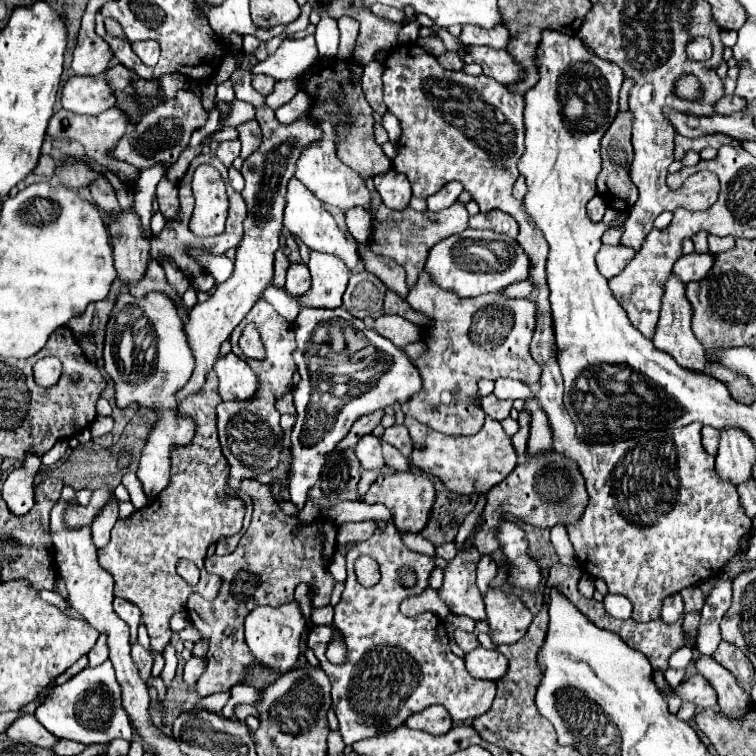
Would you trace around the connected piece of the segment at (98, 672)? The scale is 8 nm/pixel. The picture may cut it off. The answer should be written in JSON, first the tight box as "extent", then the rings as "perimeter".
{"extent":[34,660,134,746],"perimeter":[[[106,660],[96,668],[84,668],[68,682],[56,686],[34,712],[36,720],[52,734],[60,738],[72,738],[74,742],[92,746],[92,744],[106,744],[114,738],[124,738],[132,742],[134,730],[130,726],[128,714],[122,708],[120,700],[120,684],[114,676],[112,662]]]}

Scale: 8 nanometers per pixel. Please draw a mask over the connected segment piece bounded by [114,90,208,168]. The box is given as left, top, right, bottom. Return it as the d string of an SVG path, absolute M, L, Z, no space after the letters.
M180 90L176 98L166 100L164 104L166 106L156 106L154 110L144 114L140 122L128 126L124 138L114 148L114 156L118 160L124 160L136 168L148 168L156 162L164 162L166 166L170 166L188 146L192 132L202 128L208 120L208 112L204 110L200 98L192 90Z

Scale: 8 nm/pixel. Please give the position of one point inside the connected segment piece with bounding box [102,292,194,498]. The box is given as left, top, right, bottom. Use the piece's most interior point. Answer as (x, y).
(145, 353)

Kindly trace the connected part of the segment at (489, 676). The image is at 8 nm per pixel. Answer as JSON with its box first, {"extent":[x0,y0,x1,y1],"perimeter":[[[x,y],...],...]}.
{"extent":[464,646,508,682],"perimeter":[[[482,646],[468,652],[464,656],[464,662],[466,662],[466,668],[468,668],[470,676],[484,678],[484,680],[494,680],[494,682],[500,676],[504,676],[504,672],[508,668],[508,660],[498,650],[486,650]]]}

